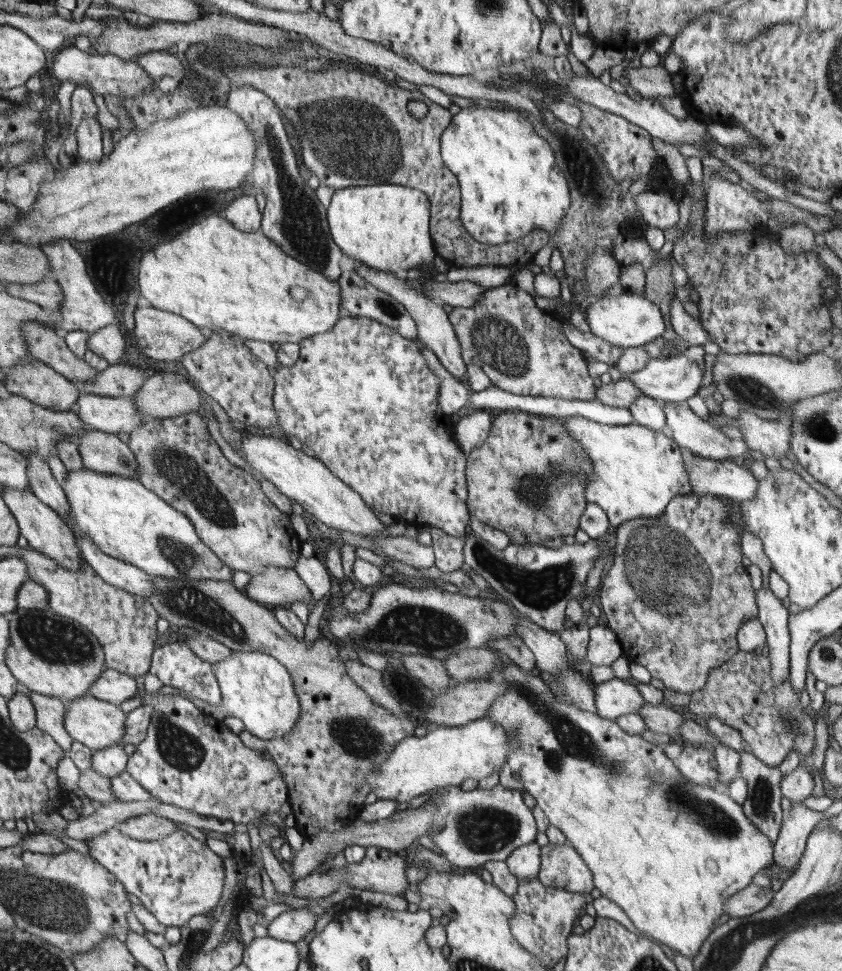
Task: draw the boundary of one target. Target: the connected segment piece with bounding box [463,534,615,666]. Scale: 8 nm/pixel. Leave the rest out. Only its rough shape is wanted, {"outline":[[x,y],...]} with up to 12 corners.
{"outline":[[463,538],[463,562],[519,616],[587,664],[591,622],[563,628],[615,540],[503,550]]}

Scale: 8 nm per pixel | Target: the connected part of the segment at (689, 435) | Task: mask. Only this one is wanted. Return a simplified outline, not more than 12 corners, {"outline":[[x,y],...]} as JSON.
{"outline":[[661,402],[673,440],[705,460],[755,460],[685,402]]}

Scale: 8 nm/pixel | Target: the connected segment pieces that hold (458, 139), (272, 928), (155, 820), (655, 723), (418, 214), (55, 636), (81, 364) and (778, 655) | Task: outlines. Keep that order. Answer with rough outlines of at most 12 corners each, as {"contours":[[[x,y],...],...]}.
{"contours":[[[521,110],[443,130],[479,244],[553,234],[569,186]],[[307,908],[279,914],[267,936],[297,944],[315,928],[319,914]],[[157,814],[117,824],[135,840],[165,840],[179,826]],[[643,704],[647,730],[677,736],[685,716],[661,704]],[[417,188],[335,190],[345,256],[399,276],[429,266],[431,202]],[[15,608],[5,660],[21,690],[67,704],[107,668],[83,624]],[[37,320],[21,332],[31,358],[67,380],[99,374],[67,348],[63,334]],[[771,588],[755,594],[771,680],[789,678],[789,612]]]}

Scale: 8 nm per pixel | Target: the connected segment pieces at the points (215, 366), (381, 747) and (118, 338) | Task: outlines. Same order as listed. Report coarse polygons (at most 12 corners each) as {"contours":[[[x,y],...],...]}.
{"contours":[[[225,330],[179,360],[237,426],[279,424],[275,380]],[[153,576],[169,626],[289,670],[301,716],[267,752],[299,834],[337,832],[413,726],[231,582]],[[119,324],[89,332],[87,350],[109,366],[125,356]]]}

